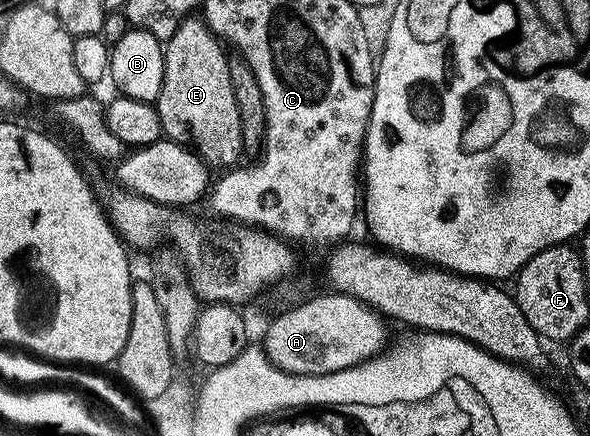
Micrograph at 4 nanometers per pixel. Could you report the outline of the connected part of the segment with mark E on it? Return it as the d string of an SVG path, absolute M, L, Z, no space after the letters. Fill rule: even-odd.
M188 16L184 18L177 28L177 32L173 32L173 36L166 39L163 47L163 83L159 97L153 103L161 116L161 128L164 135L170 141L192 150L211 168L231 166L238 158L244 157L241 117L237 110L237 99L230 79L229 58L228 55L223 55L222 48L224 49L220 39L212 34L202 17Z

